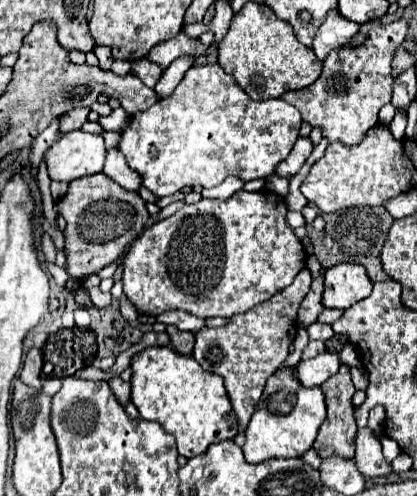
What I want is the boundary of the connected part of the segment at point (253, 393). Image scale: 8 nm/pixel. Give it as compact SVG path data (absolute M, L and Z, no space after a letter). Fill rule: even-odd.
M303 269L289 287L285 287L281 293L275 293L269 301L255 305L247 313L231 317L227 327L219 329L207 327L195 335L193 357L205 371L211 371L225 379L225 389L233 403L233 411L237 411L241 429L247 427L255 403L263 393L267 377L273 375L287 357L287 347L293 343L297 333L295 329L297 309L305 293L309 291L309 285L311 285L309 269Z

